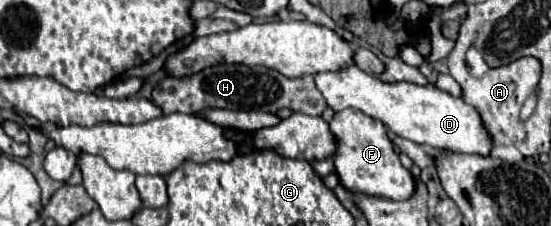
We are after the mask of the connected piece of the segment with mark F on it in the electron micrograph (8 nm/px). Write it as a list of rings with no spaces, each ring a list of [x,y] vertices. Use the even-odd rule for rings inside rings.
[[[347,108],[337,112],[329,126],[337,140],[337,152],[333,156],[335,168],[341,184],[347,190],[363,192],[369,196],[381,196],[389,200],[405,200],[413,194],[415,180],[411,172],[401,166],[383,122],[377,122],[367,114],[361,114],[361,110]]]

